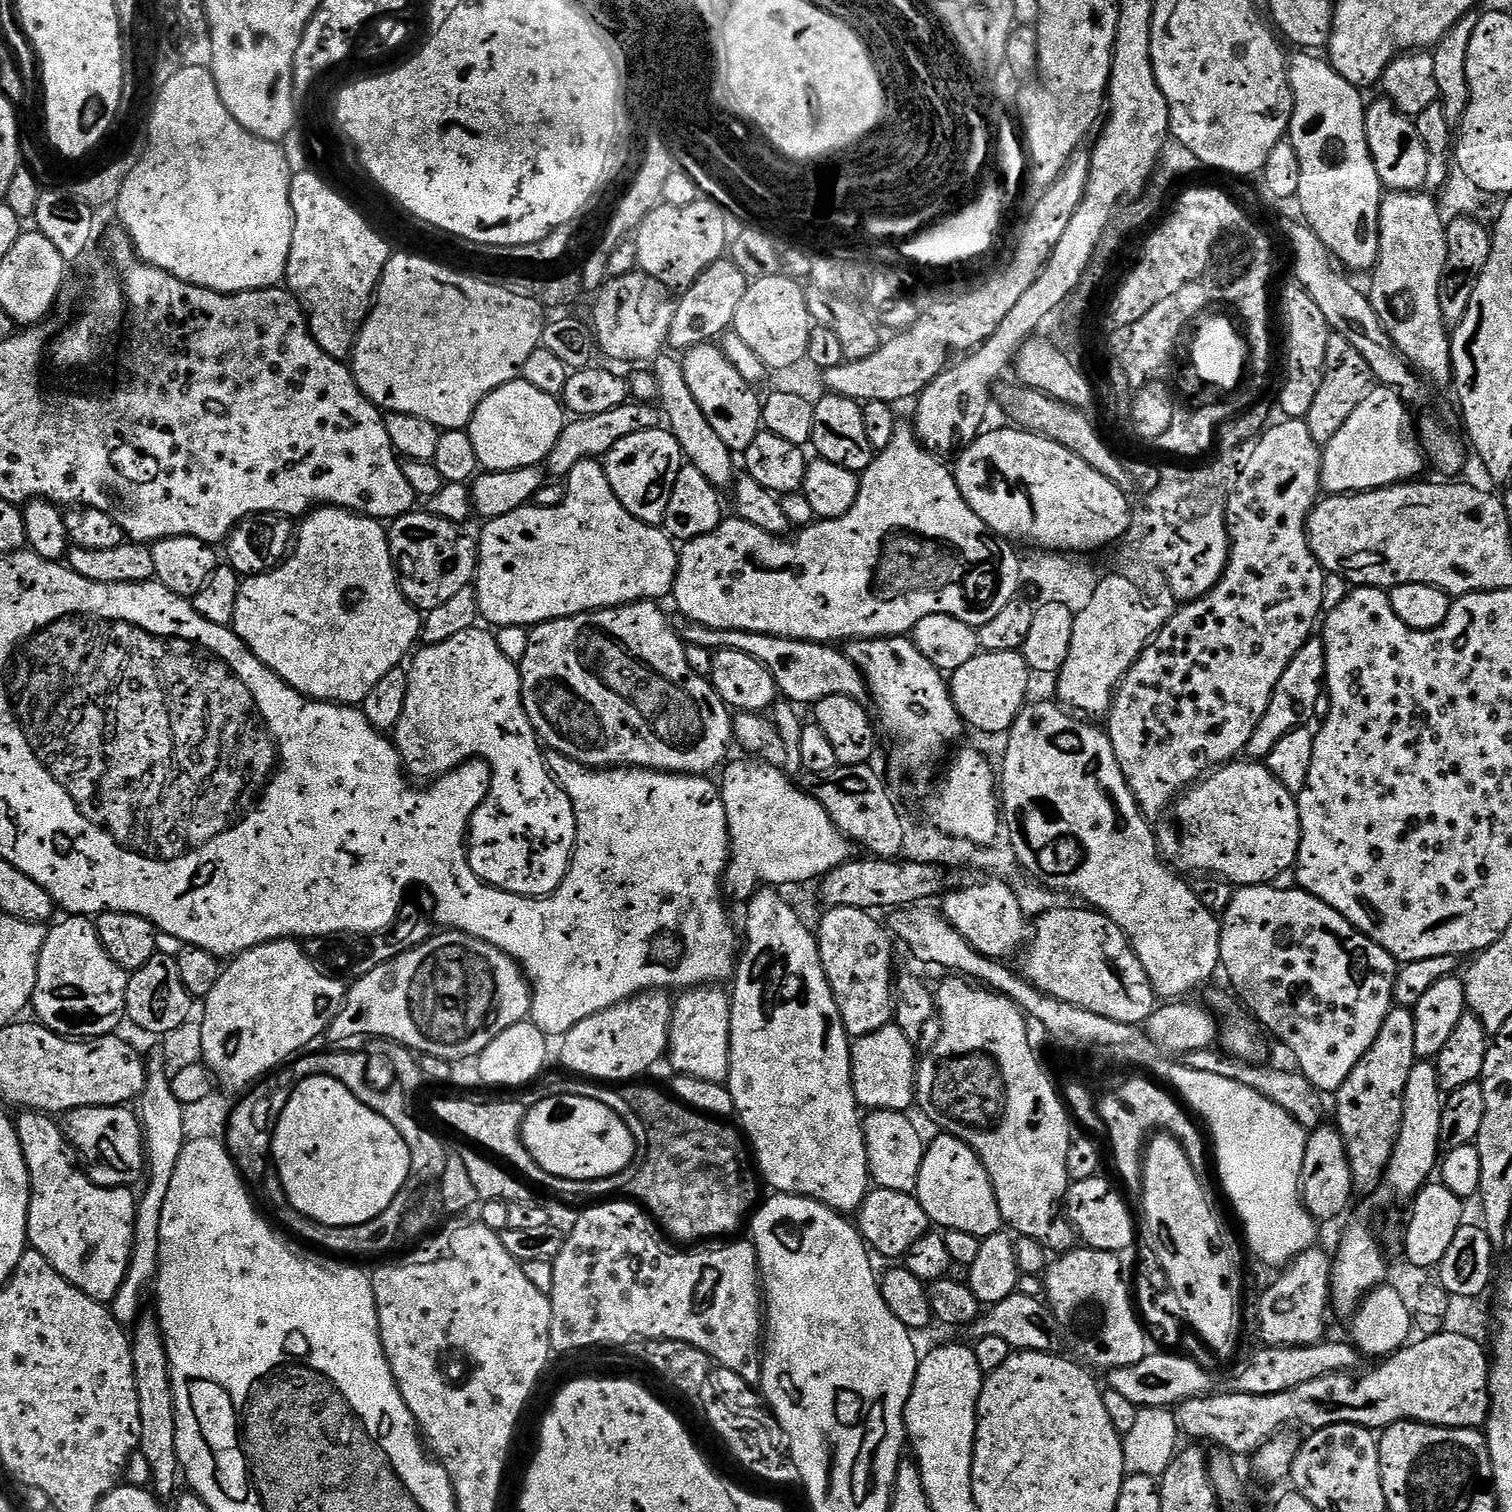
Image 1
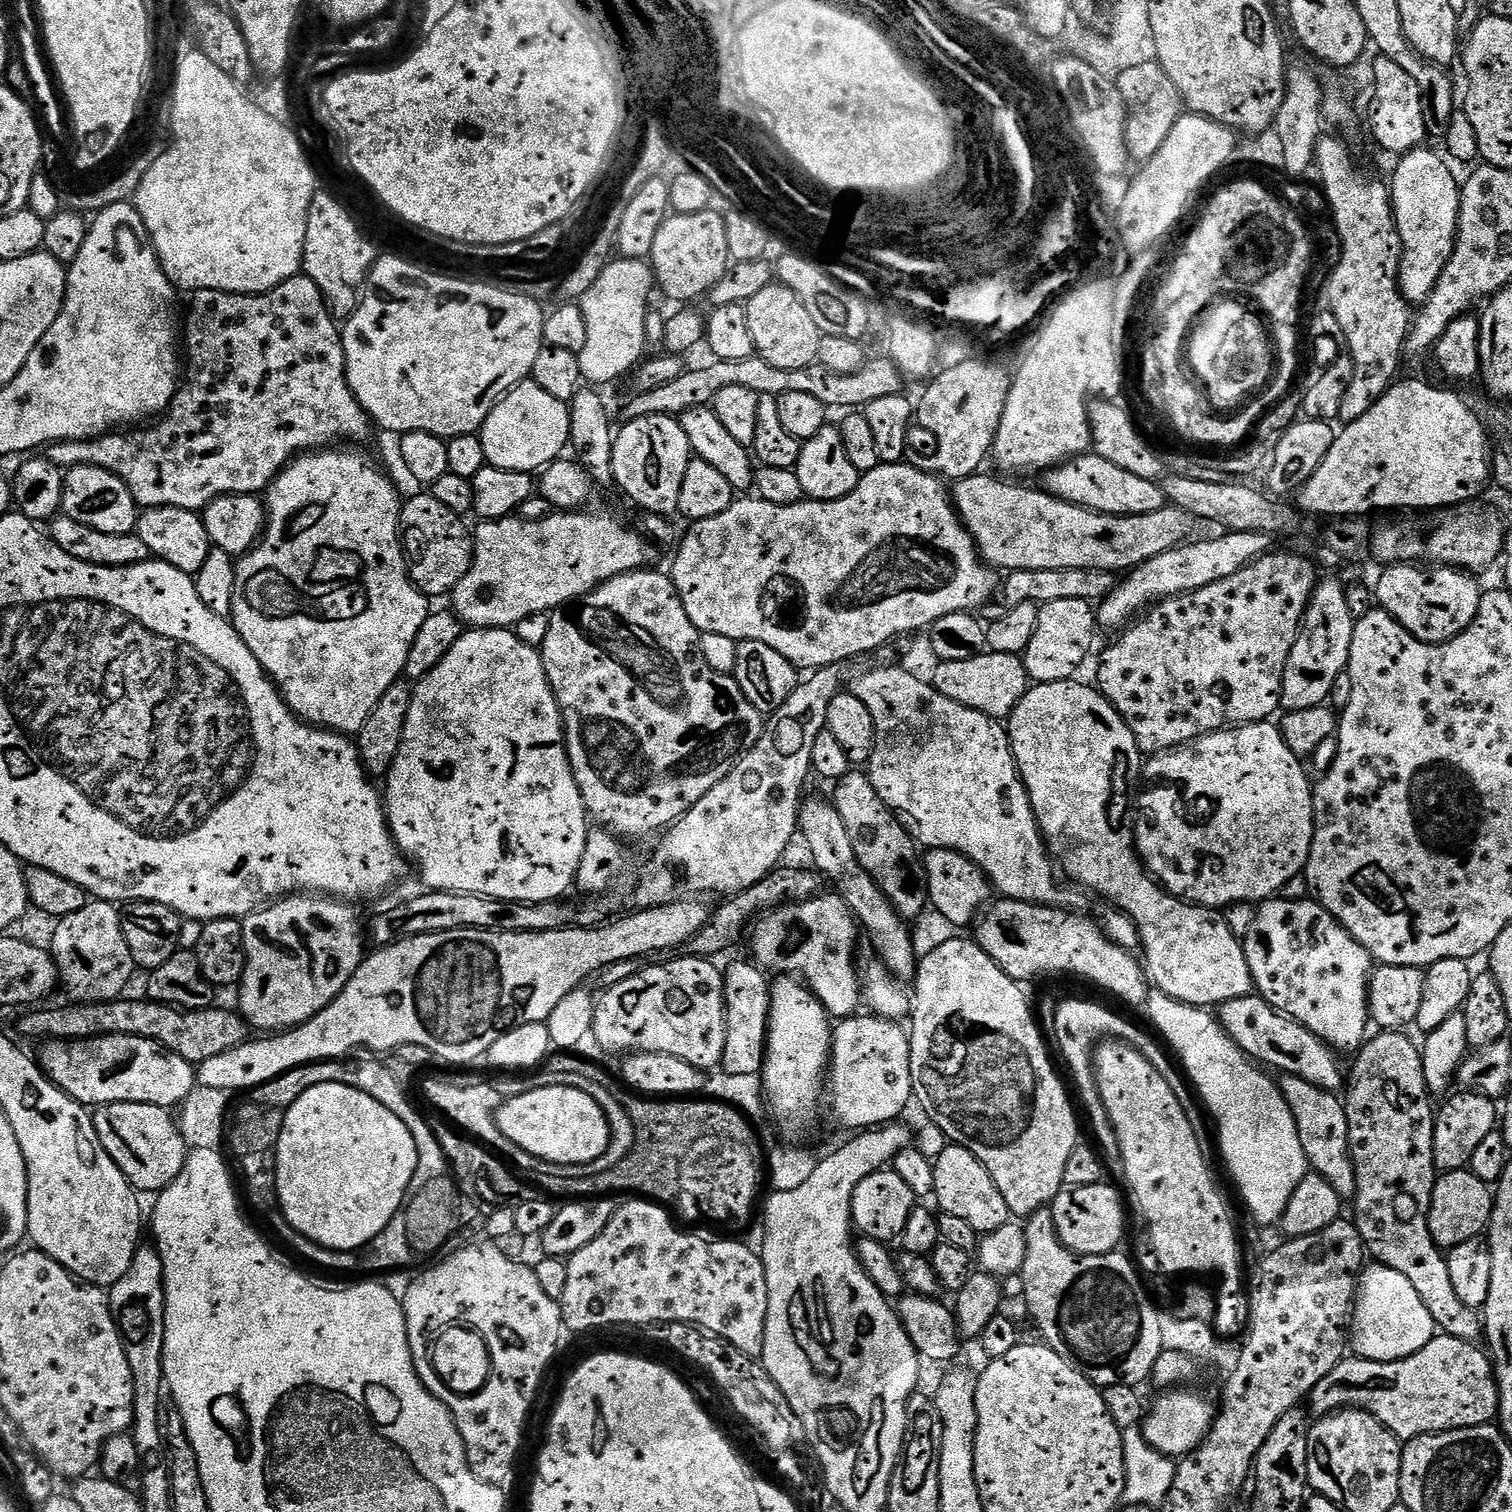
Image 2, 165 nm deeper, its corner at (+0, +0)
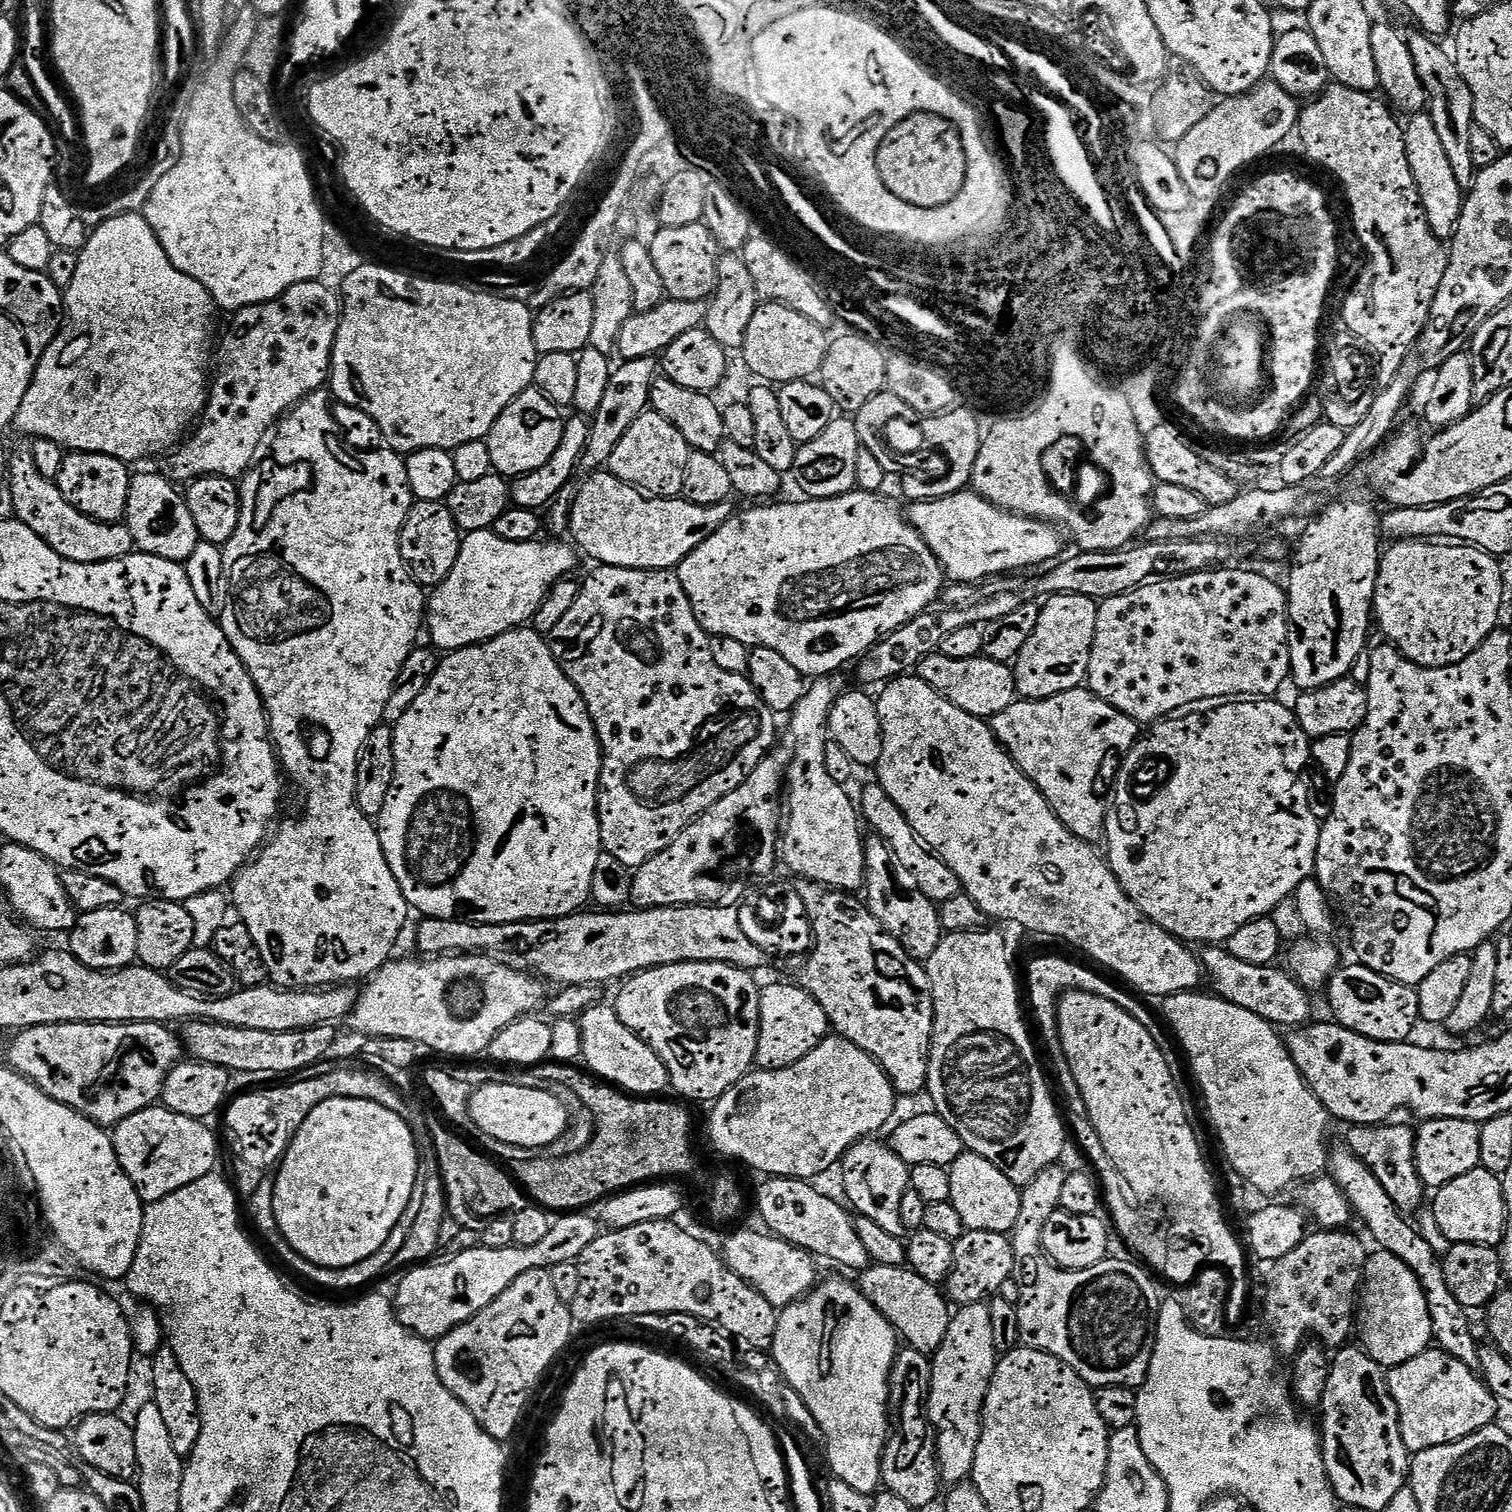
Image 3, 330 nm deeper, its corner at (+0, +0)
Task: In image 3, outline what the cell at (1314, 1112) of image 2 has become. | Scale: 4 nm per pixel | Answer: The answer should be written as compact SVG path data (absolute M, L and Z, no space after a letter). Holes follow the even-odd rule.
M1341 1146L1341 1148L1333 1147L1328 1158L1327 1171L1330 1173L1333 1181L1344 1191L1355 1215L1357 1217L1361 1216L1364 1219L1365 1224L1368 1226L1369 1234L1378 1242L1376 1244L1381 1249L1396 1255L1412 1272L1415 1272L1417 1280L1425 1292L1426 1306L1429 1307L1433 1341L1435 1341L1443 1352L1449 1352L1451 1356L1458 1358L1462 1362L1466 1362L1466 1366L1470 1366L1474 1370L1479 1369L1481 1345L1479 1343L1476 1344L1476 1336L1472 1333L1472 1324L1468 1321L1468 1316L1470 1316L1469 1309L1464 1308L1462 1302L1458 1302L1458 1298L1454 1298L1454 1294L1450 1294L1450 1286L1446 1286L1444 1265L1438 1252L1436 1256L1435 1250L1432 1249L1431 1242L1426 1237L1419 1236L1416 1233L1415 1226L1404 1217L1407 1215L1392 1201L1390 1194L1386 1194L1382 1182L1378 1182L1378 1178L1368 1169L1363 1158L1356 1155L1351 1148L1347 1146Z

